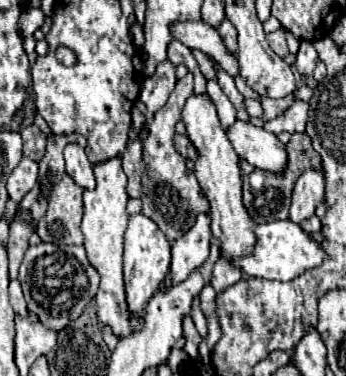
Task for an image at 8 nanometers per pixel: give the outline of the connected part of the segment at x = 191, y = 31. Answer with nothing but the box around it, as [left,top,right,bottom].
[170,22,236,78]

